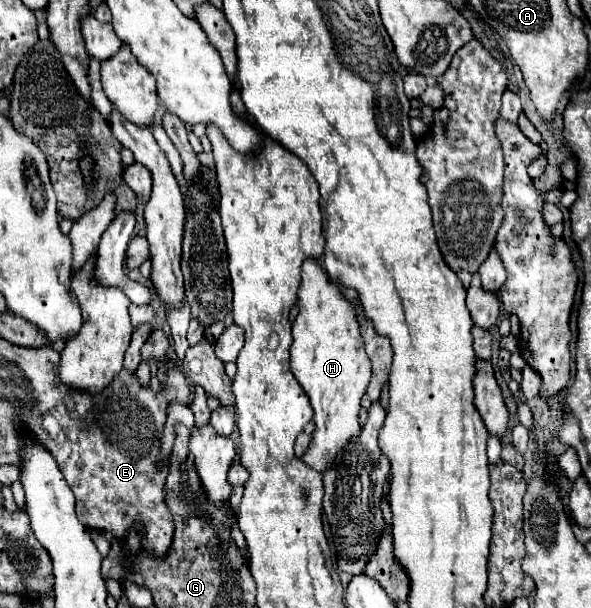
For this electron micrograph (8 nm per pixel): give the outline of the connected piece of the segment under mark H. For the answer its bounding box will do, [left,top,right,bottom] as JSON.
[290,260,370,472]

